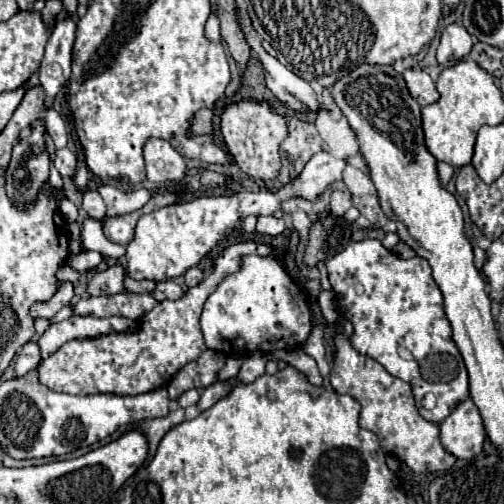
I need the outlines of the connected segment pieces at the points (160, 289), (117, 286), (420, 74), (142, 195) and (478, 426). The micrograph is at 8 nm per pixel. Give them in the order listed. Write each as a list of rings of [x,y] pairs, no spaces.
[[[163,281],[153,291],[153,297],[157,301],[163,301],[163,299],[181,299],[183,297],[183,289],[175,281]]]
[[[115,263],[111,267],[107,267],[105,271],[99,271],[93,275],[91,283],[89,283],[89,293],[91,295],[115,295],[121,293],[123,287],[123,279],[125,279],[125,269],[121,267],[121,263]]]
[[[415,67],[415,69],[405,69],[403,73],[403,79],[409,87],[409,93],[413,95],[413,99],[425,107],[425,105],[431,105],[439,99],[439,93],[435,89],[435,83],[433,79],[421,69],[421,67]]]
[[[101,185],[99,187],[101,197],[107,203],[107,217],[121,217],[133,211],[139,211],[149,199],[151,193],[149,191],[121,191],[113,185]]]
[[[467,399],[441,423],[441,445],[457,459],[473,459],[483,451],[483,443],[485,429],[479,409]]]

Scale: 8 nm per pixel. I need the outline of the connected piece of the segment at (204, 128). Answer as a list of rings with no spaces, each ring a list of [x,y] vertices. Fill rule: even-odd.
[[[199,109],[197,113],[195,113],[195,117],[193,117],[193,121],[191,121],[191,129],[189,129],[189,133],[187,135],[205,135],[205,133],[211,133],[211,117],[213,117],[213,113],[211,113],[211,109]]]

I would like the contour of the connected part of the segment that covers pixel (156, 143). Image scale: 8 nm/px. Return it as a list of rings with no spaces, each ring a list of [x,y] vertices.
[[[147,139],[143,147],[147,179],[155,183],[181,179],[187,173],[185,159],[165,139]]]

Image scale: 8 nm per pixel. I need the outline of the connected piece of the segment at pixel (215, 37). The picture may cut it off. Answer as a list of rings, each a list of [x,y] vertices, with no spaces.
[[[211,15],[207,25],[205,25],[205,37],[209,41],[219,41],[221,39],[221,35],[219,35],[219,19],[215,15]]]

